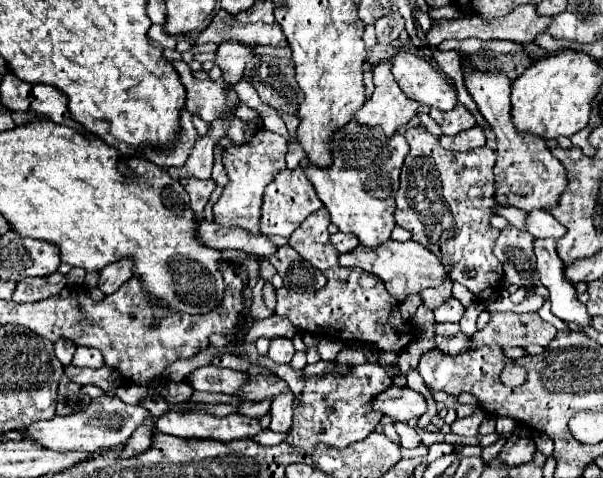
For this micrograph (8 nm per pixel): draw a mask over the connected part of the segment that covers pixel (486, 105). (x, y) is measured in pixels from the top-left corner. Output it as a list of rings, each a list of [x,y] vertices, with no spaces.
[[[463,54],[463,82],[469,96],[477,102],[479,112],[491,124],[497,136],[497,164],[495,164],[495,200],[501,206],[519,210],[553,208],[567,188],[567,174],[559,160],[549,152],[545,140],[533,134],[521,134],[511,122],[511,80],[503,72],[479,72]]]

